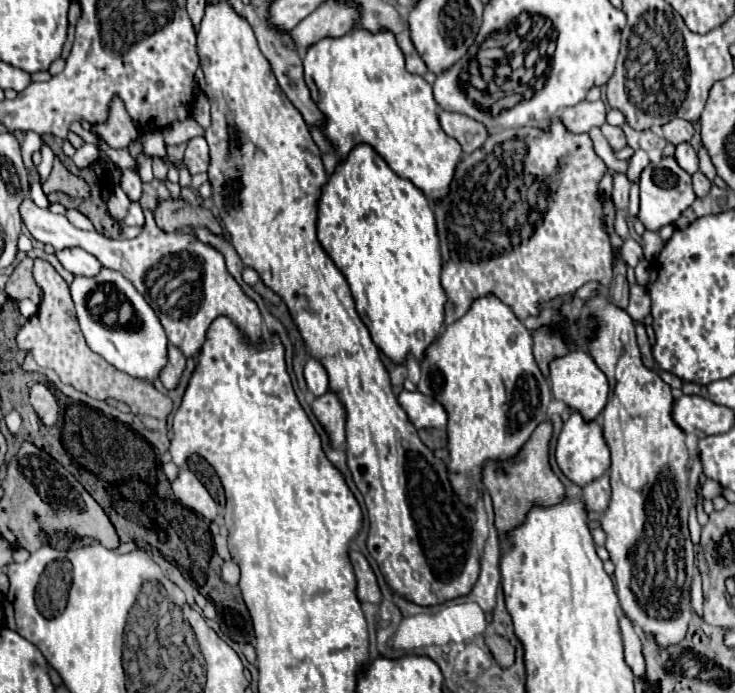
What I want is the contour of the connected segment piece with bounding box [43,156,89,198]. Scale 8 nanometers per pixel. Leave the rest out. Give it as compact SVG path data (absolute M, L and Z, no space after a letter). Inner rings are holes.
M55 156L51 176L49 176L47 182L43 184L43 192L45 192L45 194L65 192L65 194L69 194L69 196L73 196L73 198L83 198L83 196L89 194L89 186L85 184L85 180L73 176L73 174L61 164L61 160Z

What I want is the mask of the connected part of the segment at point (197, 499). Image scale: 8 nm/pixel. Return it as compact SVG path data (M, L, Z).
M181 470L177 480L171 482L171 488L183 506L199 512L207 520L217 518L217 514L219 514L217 502L211 498L207 488L197 480L197 476L191 470Z

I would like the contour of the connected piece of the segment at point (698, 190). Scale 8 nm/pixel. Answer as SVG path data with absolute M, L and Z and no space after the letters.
M695 172L695 174L693 174L693 190L695 190L695 196L697 196L697 198L707 196L709 188L711 188L711 182L709 182L701 172Z

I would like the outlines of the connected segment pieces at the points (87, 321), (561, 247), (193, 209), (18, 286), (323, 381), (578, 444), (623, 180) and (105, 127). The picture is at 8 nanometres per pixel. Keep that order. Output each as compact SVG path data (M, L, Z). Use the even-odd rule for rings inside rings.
M103 268L93 278L75 276L69 288L87 346L95 354L103 356L111 366L137 380L157 380L167 364L169 340L157 314L147 304L147 300L135 290L135 286L119 272ZM105 320L115 320L115 324L107 326Z
M557 118L551 120L549 134L545 134L541 128L503 130L491 134L483 148L475 150L473 154L465 154L451 182L451 192L435 204L437 234L441 240L443 256L441 284L449 298L445 306L445 324L449 326L461 316L465 316L473 300L489 294L497 296L503 304L507 304L519 320L525 320L529 316L537 316L543 302L559 296L569 296L591 280L597 280L603 290L607 290L613 278L613 256L609 236L603 224L603 206L599 198L599 180L605 172L607 166L593 152L591 138L587 134L567 132ZM531 220L537 220L537 228L527 236L521 234L523 228L527 230L527 226L531 226Z
M167 200L157 206L155 214L159 214L157 226L165 232L181 232L183 228L205 226L209 228L209 232L223 236L223 228L219 220L211 214L211 210L203 206L191 206L183 200Z
M25 258L19 262L9 276L9 282L5 286L5 292L11 300L31 300L35 304L41 302L41 288L37 288L37 282L33 280L33 260Z
M309 360L307 362L307 366L305 366L305 382L307 382L307 388L309 388L309 392L317 398L317 396L323 396L325 392L327 392L327 386L329 386L329 382L327 382L327 372L325 372L325 368L321 366L321 362L317 362L317 360Z
M571 412L569 420L563 424L563 430L559 434L557 440L557 448L555 448L555 460L561 468L561 472L577 486L585 486L597 478L601 478L607 468L609 468L609 448L605 444L603 432L597 426L597 422L585 422L581 418L579 412Z
M613 174L615 184L613 184L613 202L617 210L627 210L629 206L629 180L625 174Z
M117 98L111 102L109 120L105 124L93 126L91 132L97 134L111 148L127 148L139 136L139 130L135 128L135 124L127 116L125 108L121 106L121 100L117 100Z

